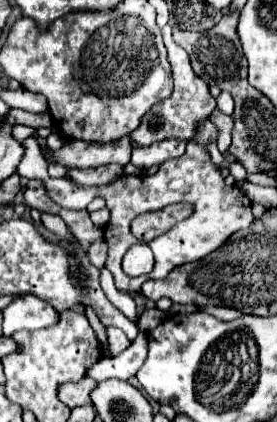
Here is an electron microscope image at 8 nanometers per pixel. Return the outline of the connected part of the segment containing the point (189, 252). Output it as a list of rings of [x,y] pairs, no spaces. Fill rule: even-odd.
[[[206,119],[200,129],[198,129],[198,138],[188,141],[184,155],[174,159],[174,161],[164,161],[158,169],[156,175],[130,175],[130,177],[120,177],[110,185],[104,187],[82,187],[82,185],[74,185],[68,179],[50,179],[46,173],[46,159],[40,153],[40,145],[36,141],[34,135],[30,135],[28,139],[22,141],[24,147],[24,157],[18,165],[18,171],[22,177],[26,179],[40,179],[46,183],[46,191],[48,195],[62,207],[70,209],[72,203],[90,203],[94,197],[104,197],[106,205],[110,209],[110,223],[104,229],[104,239],[110,245],[110,253],[108,253],[108,261],[106,261],[106,269],[112,273],[116,289],[126,291],[126,293],[138,293],[142,283],[148,279],[162,279],[166,277],[176,265],[188,263],[188,261],[198,261],[206,255],[210,255],[212,251],[216,251],[232,233],[240,231],[240,229],[248,229],[254,221],[252,217],[252,203],[250,199],[238,191],[238,187],[228,187],[224,183],[224,177],[220,173],[220,169],[210,161],[210,155],[206,153],[206,145],[210,141],[216,141],[218,131],[216,127]],[[170,203],[192,203],[194,205],[194,213],[192,217],[184,219],[182,223],[170,227],[164,235],[156,237],[154,241],[150,241],[150,249],[154,253],[154,269],[148,275],[140,275],[140,277],[128,277],[122,267],[122,255],[132,247],[132,243],[136,243],[136,237],[130,231],[130,221],[134,217],[138,217],[140,213],[146,211],[156,211],[158,207],[170,205]]]

